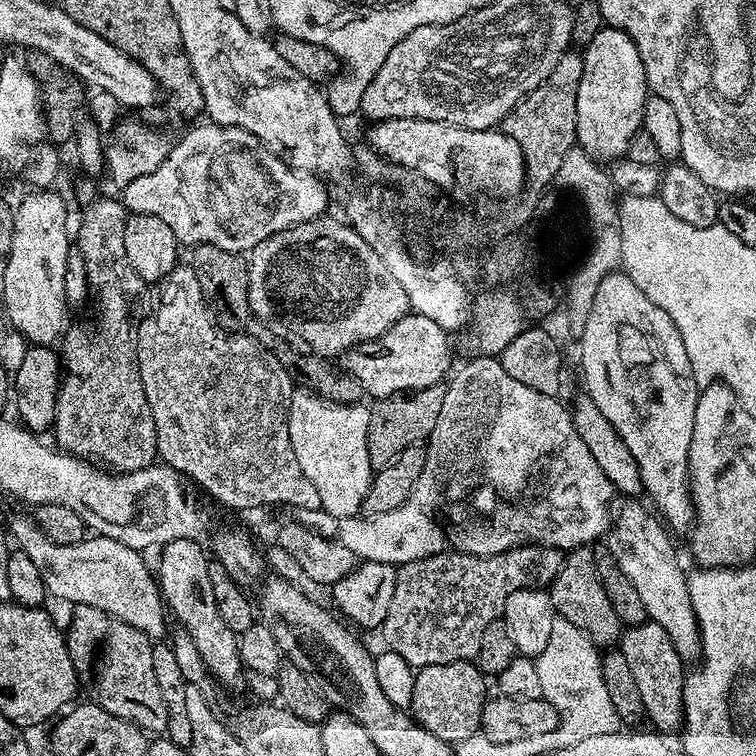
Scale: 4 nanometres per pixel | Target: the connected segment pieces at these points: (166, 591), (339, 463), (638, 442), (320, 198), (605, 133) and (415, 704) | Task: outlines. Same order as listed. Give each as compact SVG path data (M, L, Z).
M189 538L186 540L175 540L169 544L163 545L160 552L160 572L158 568L158 579L160 581L160 592L164 595L164 603L175 623L182 626L183 631L190 634L194 646L198 646L198 654L202 654L202 662L208 667L208 673L212 675L213 680L225 689L236 688L245 683L246 669L240 660L238 654L238 636L234 630L226 626L225 619L219 613L218 602L214 598L214 589L210 582L210 556L203 548L200 549L199 539Z
M305 388L293 391L288 402L287 418L290 442L297 455L298 466L318 491L321 511L343 518L355 516L363 509L366 490L372 484L374 475L368 444L370 412L371 409L363 403L346 404L344 401L326 399Z
M617 270L602 278L578 344L580 368L584 371L584 384L588 387L585 388L586 395L594 398L594 406L602 410L606 422L610 422L622 442L626 442L626 450L634 454L644 492L656 503L655 511L662 517L663 523L673 533L687 533L694 523L692 493L688 491L688 455L690 434L694 434L694 410L700 392L690 358L686 358L686 346L682 346L682 334L678 334L666 310L654 306L654 302L650 302L650 298L634 286L623 270Z
M211 122L203 123L198 125L197 128L190 129L177 144L173 143L169 147L168 156L162 162L162 166L158 166L158 170L154 170L151 174L142 174L142 178L134 178L134 182L123 185L122 192L124 192L124 196L122 195L122 203L129 213L150 214L154 218L162 218L162 222L166 222L166 226L170 226L170 230L174 230L177 241L181 245L209 244L221 250L247 254L252 251L254 246L258 246L258 242L262 242L290 226L298 226L302 222L310 222L329 211L328 192L323 188L325 185L317 177L293 168L287 160L281 158L277 153L271 152L261 140L254 138L254 134L250 134L246 130L226 127Z
M603 26L582 48L584 69L578 85L576 144L594 161L615 162L627 157L630 138L641 131L642 110L650 95L638 46L617 28Z
M470 660L446 662L419 669L414 678L411 715L416 723L430 730L430 734L455 746L481 731L480 723L486 703L484 683L486 683L484 673Z

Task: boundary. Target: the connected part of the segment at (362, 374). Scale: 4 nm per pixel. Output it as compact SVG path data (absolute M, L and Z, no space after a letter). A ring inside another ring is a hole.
M409 314L394 322L386 334L348 349L343 353L342 367L345 372L358 378L358 382L362 382L369 397L387 398L417 392L426 386L441 383L449 375L453 364L452 344L448 340L451 340L449 333L438 326L438 322Z

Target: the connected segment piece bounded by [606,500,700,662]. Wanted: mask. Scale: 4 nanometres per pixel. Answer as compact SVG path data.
M641 501L623 502L620 513L615 513L614 523L606 533L608 549L614 554L618 566L622 566L622 574L634 582L634 590L638 590L642 606L646 606L648 611L648 620L662 626L662 630L670 634L670 642L674 642L674 650L678 650L681 660L695 661L700 656L700 627L690 602L688 576L672 545L673 537L651 511L648 513L643 508Z

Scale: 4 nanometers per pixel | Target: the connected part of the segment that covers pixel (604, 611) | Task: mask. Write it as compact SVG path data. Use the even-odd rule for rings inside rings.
M591 547L573 548L565 555L564 567L560 568L548 586L548 593L553 611L572 622L597 647L610 648L619 641L622 625L602 586Z

